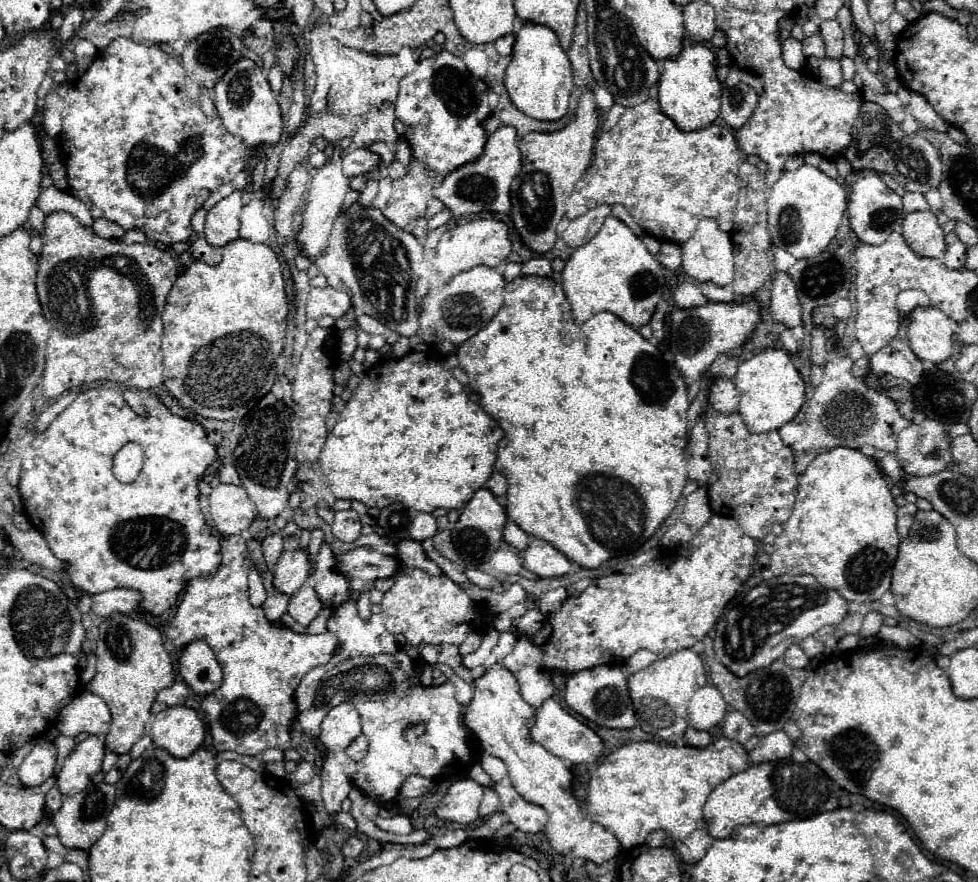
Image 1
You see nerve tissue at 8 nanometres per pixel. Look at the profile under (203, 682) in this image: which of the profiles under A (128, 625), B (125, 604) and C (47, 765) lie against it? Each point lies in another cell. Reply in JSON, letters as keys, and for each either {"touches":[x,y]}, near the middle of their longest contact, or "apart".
{"A":{"touches":[176,671]},"B":"apart","C":"apart"}

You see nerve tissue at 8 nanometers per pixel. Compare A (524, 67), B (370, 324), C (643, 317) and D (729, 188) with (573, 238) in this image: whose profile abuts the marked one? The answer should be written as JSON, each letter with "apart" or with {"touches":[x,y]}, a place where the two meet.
{"A":"apart","B":"apart","C":{"touches":[593,235]},"D":{"touches":[589,210]}}

